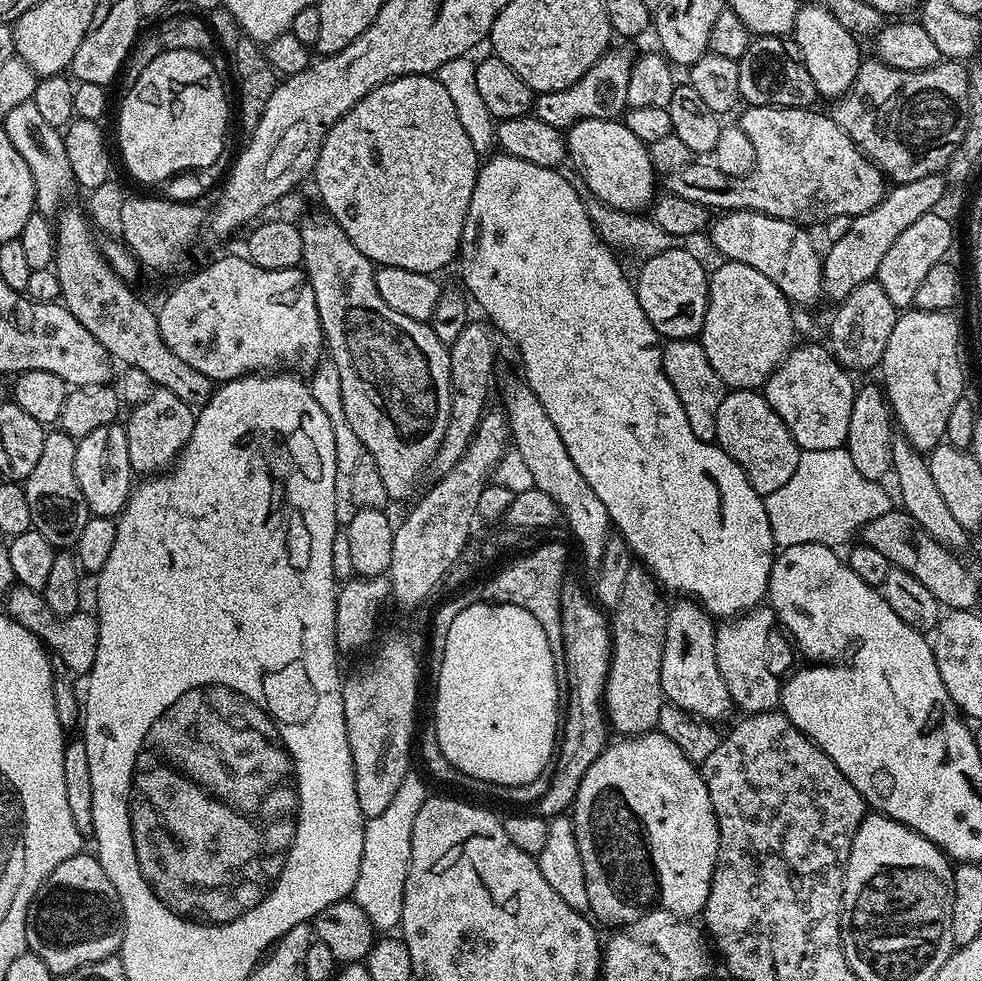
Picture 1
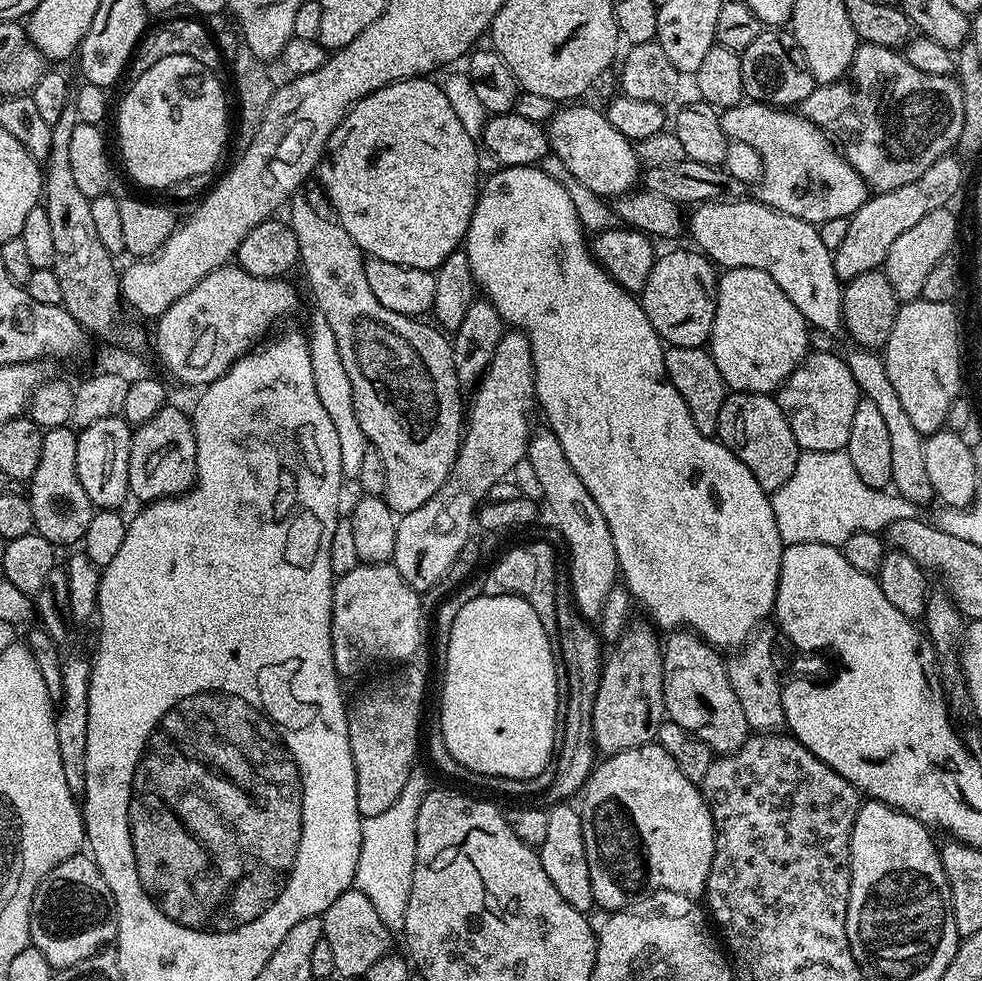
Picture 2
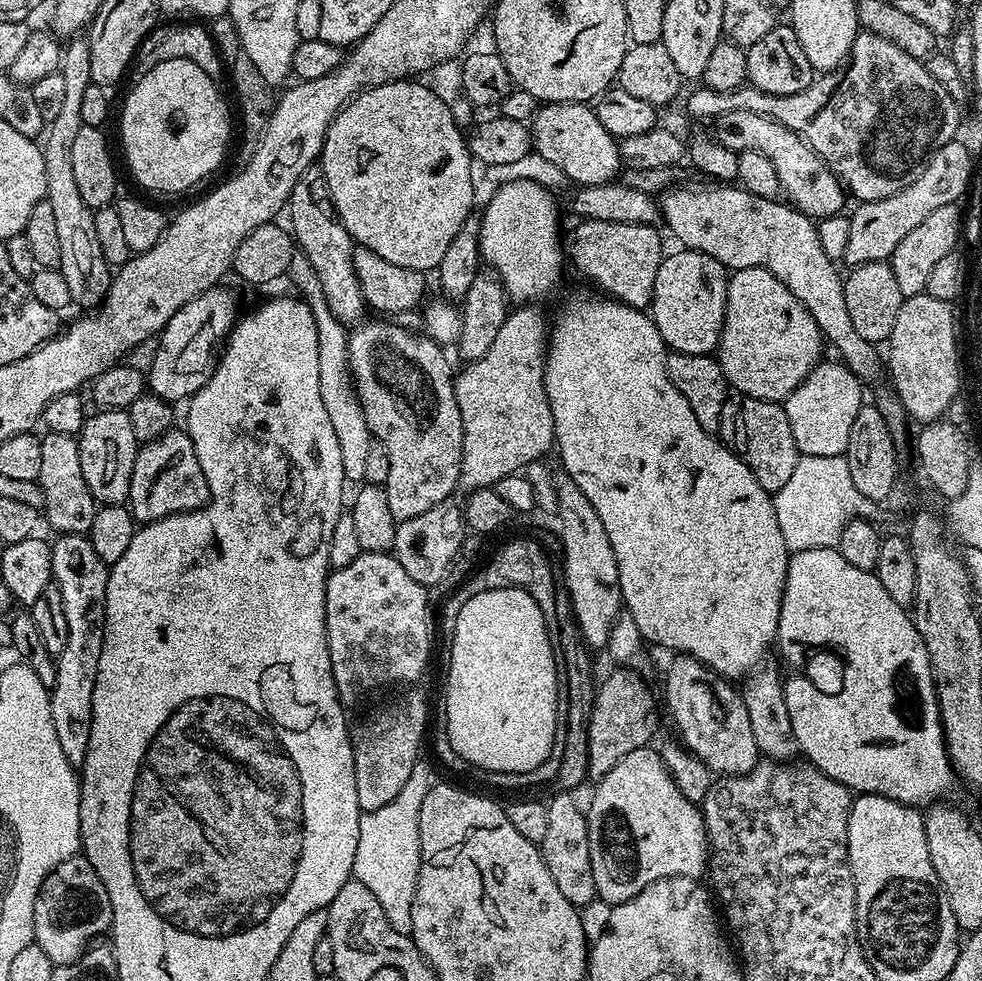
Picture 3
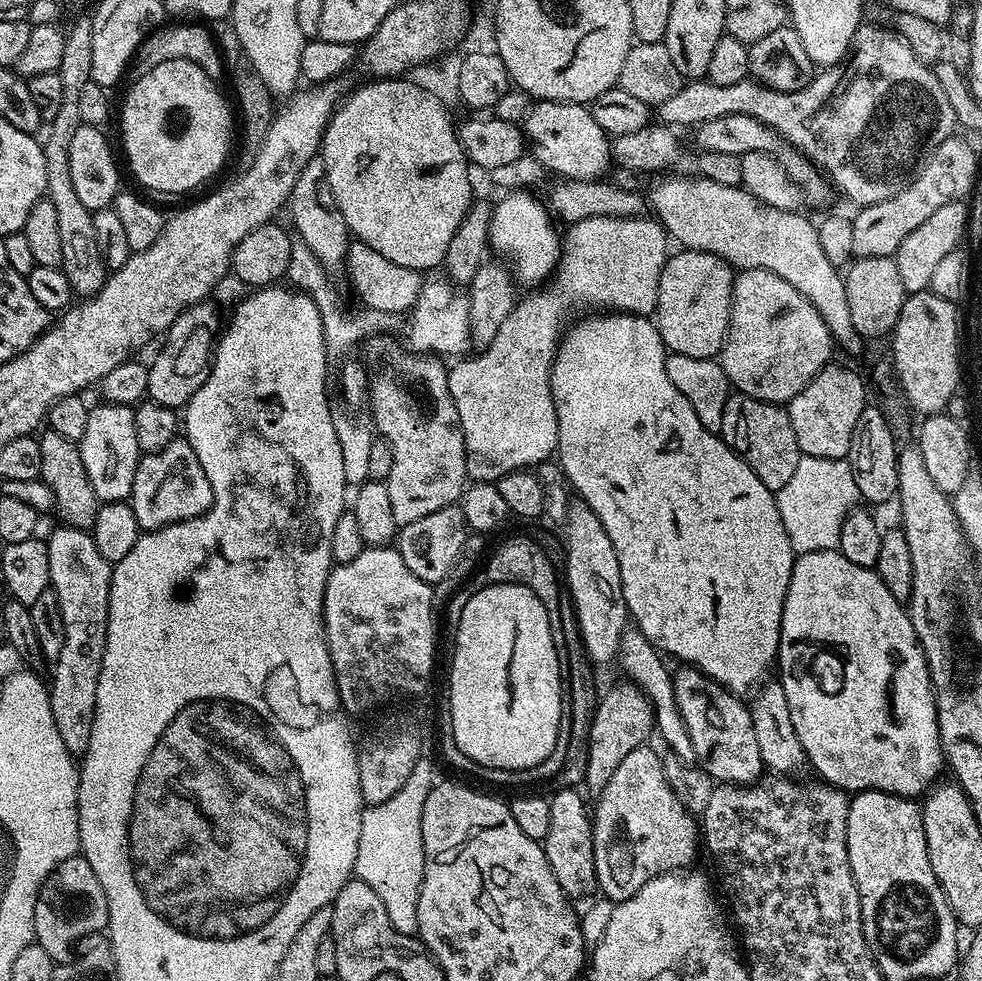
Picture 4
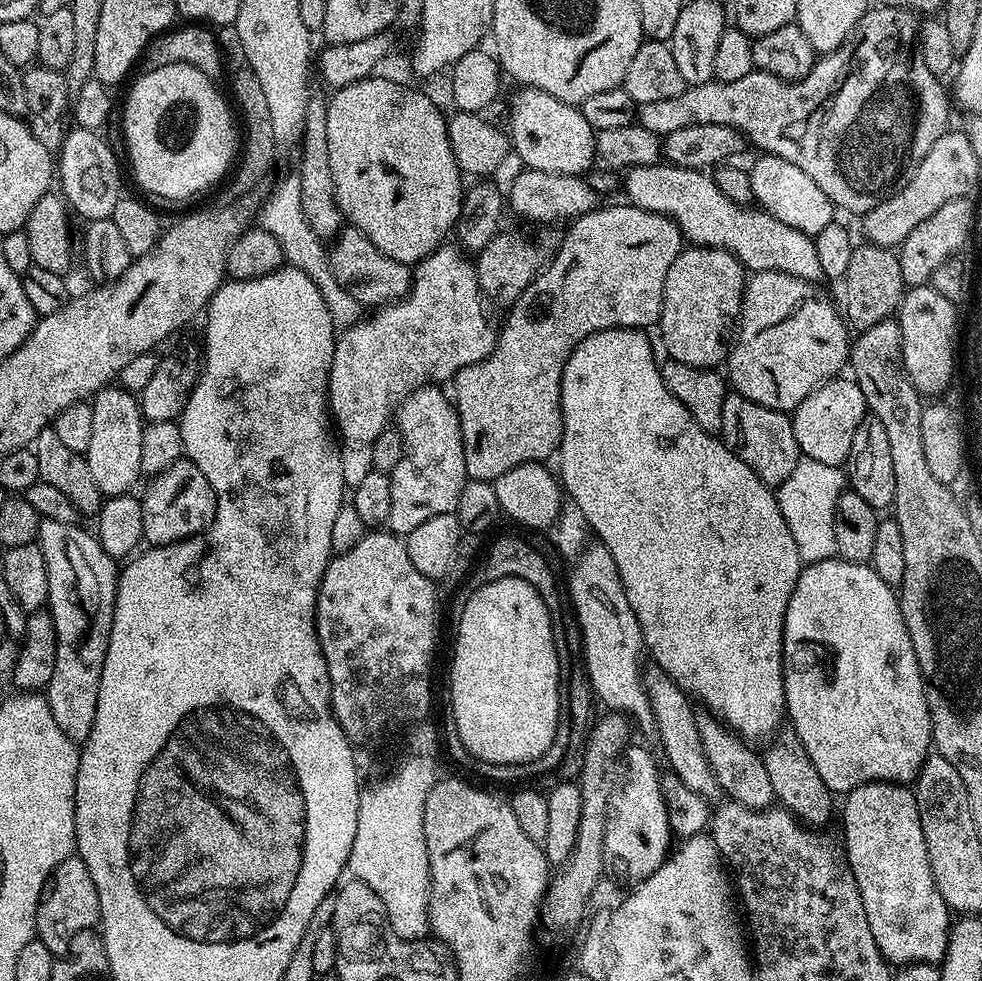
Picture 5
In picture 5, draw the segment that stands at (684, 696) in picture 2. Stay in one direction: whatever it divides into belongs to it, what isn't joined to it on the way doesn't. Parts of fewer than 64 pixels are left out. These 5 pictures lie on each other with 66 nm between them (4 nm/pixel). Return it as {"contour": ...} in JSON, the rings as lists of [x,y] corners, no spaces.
{"contour":[[[711,714],[697,715],[696,725],[702,738],[702,750],[710,762],[710,770],[720,784],[721,793],[729,801],[753,810],[773,807],[776,795],[774,786],[770,786],[770,774],[766,774],[763,755],[759,751],[755,752],[751,743],[745,742],[727,724]]]}

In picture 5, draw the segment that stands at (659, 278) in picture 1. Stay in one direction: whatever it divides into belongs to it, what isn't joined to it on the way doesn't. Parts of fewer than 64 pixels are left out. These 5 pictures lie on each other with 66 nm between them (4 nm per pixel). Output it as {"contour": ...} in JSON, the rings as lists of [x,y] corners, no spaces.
{"contour":[[[699,246],[681,250],[666,273],[658,325],[667,355],[695,368],[715,369],[723,365],[730,351],[729,341],[724,341],[724,335],[740,315],[745,283],[746,269],[734,254],[721,248]]]}

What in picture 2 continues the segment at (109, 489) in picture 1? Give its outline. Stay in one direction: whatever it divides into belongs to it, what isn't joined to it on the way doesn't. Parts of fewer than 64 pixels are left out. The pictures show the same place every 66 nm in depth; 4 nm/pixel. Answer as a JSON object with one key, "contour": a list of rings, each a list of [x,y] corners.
{"contour":[[[123,415],[101,418],[79,429],[78,442],[78,479],[82,481],[82,490],[90,498],[93,506],[100,510],[116,510],[124,499],[129,499],[128,475],[130,474],[130,442],[134,428],[124,419]]]}

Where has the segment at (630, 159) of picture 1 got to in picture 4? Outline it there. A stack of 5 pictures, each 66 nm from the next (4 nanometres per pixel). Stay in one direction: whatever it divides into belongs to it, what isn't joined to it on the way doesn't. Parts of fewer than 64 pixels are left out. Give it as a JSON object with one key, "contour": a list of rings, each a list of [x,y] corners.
{"contour":[[[542,100],[533,103],[527,111],[527,116],[524,117],[522,121],[522,131],[524,133],[527,151],[531,154],[531,156],[533,156],[533,158],[535,158],[535,160],[537,160],[538,162],[542,162],[542,166],[549,173],[557,172],[555,174],[557,177],[563,178],[565,180],[595,180],[597,178],[603,177],[605,173],[609,171],[610,137],[607,132],[604,132],[602,130],[602,126],[598,126],[598,122],[594,122],[591,107],[585,106],[583,104],[563,104],[563,102],[561,102],[560,100]]]}

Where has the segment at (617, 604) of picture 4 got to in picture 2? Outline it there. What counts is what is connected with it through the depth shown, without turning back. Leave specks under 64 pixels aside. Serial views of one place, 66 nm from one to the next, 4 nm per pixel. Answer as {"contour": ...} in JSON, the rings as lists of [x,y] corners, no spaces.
{"contour":[[[541,426],[533,431],[528,440],[526,459],[530,466],[534,466],[540,492],[552,511],[552,520],[568,543],[568,552],[572,555],[570,575],[576,609],[585,618],[599,617],[606,602],[606,594],[610,594],[610,590],[618,583],[616,547],[614,538],[610,538],[610,526],[606,526],[606,518],[602,510],[598,510],[598,502],[590,498],[590,490],[586,490],[586,485],[583,484],[582,478],[578,478],[574,466],[570,466],[570,458],[566,458],[566,450],[562,450],[562,442],[558,442],[551,428]]]}

